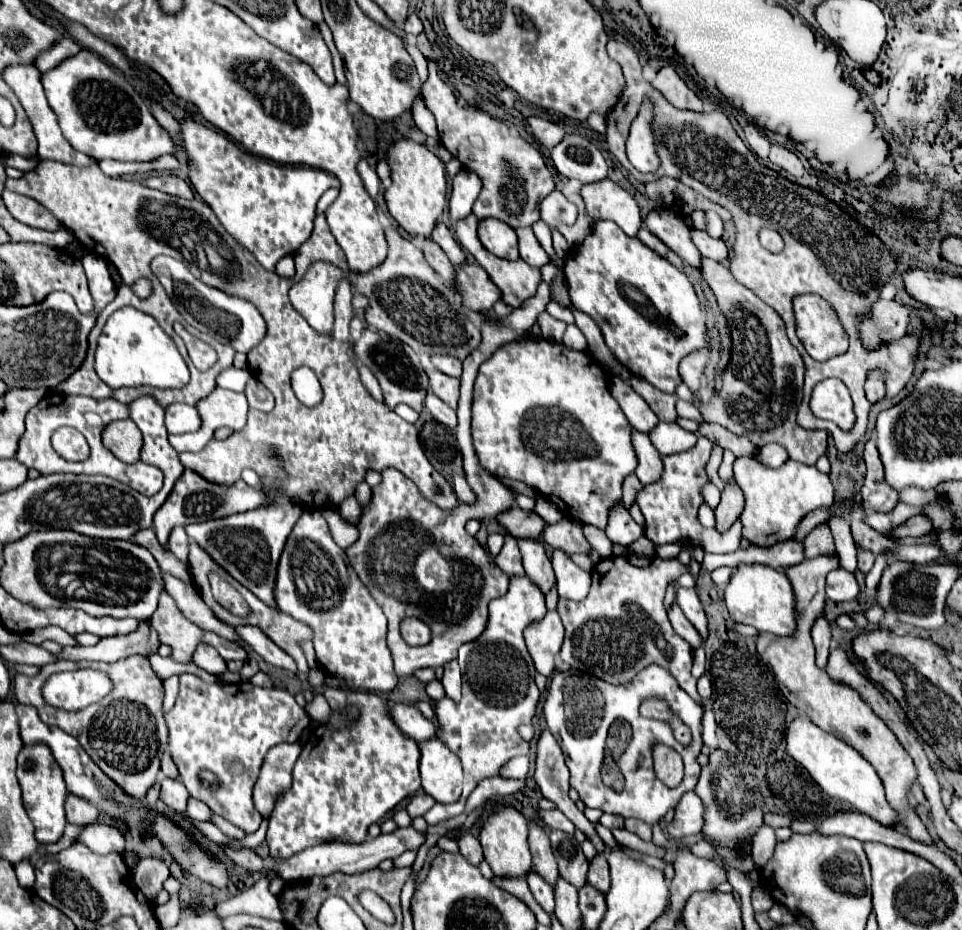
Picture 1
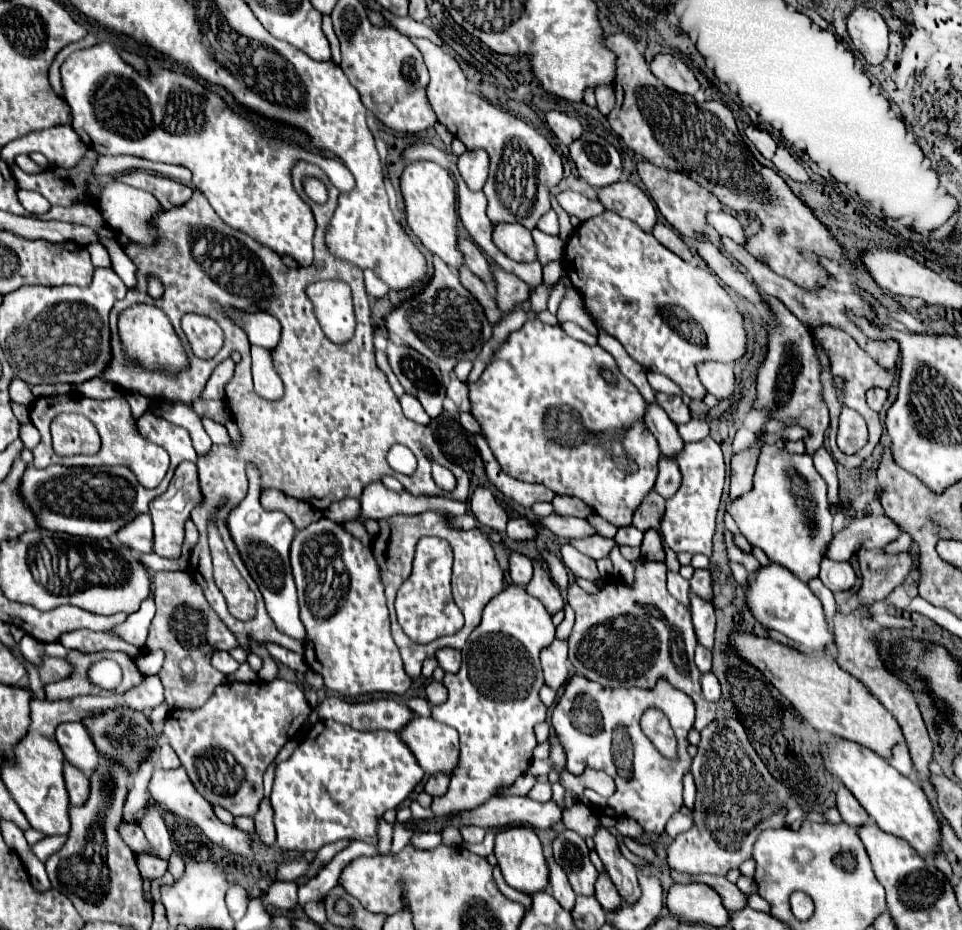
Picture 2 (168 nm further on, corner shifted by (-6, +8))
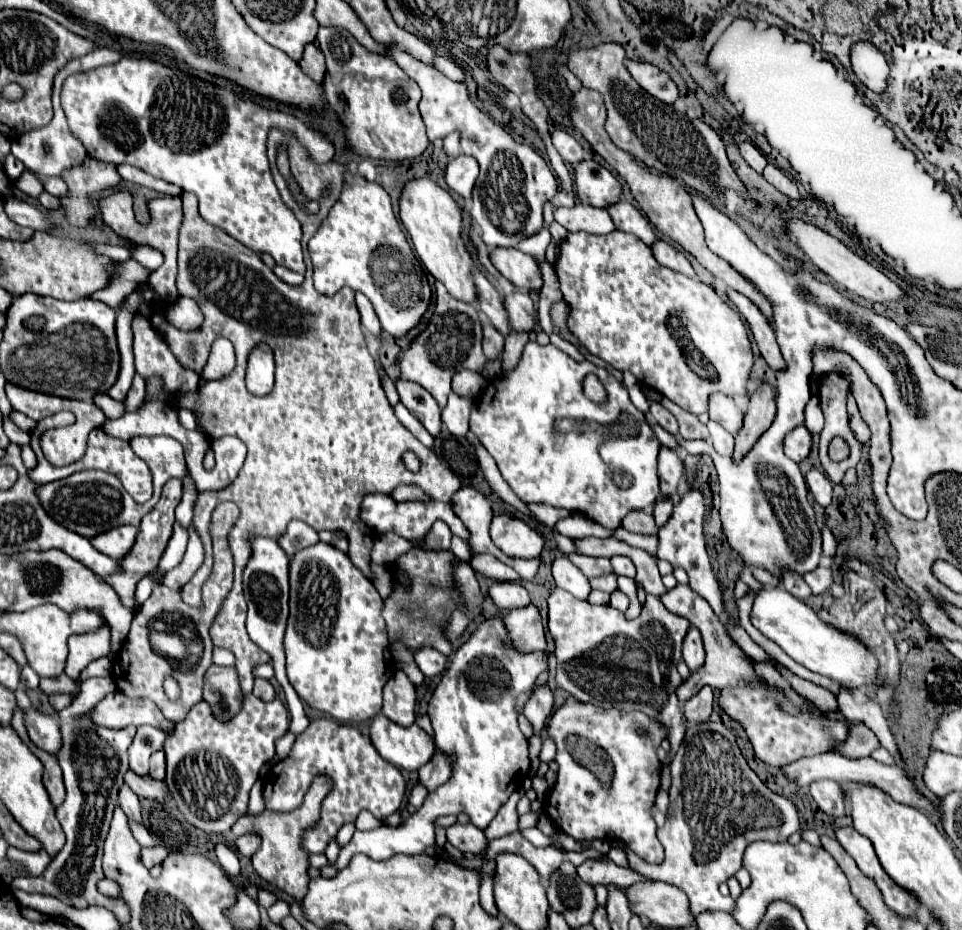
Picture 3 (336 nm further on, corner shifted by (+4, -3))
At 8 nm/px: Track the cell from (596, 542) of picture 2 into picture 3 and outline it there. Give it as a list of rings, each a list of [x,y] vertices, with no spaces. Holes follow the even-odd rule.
[[[569,555],[569,561],[577,565],[585,577],[601,577],[607,573],[613,573],[611,561],[609,559],[599,559],[599,557],[587,557],[587,555]]]

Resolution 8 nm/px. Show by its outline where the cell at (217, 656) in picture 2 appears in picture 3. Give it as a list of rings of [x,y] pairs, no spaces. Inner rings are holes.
[[[211,665],[205,673],[203,701],[209,703],[219,721],[231,721],[243,703],[243,693],[235,667]]]

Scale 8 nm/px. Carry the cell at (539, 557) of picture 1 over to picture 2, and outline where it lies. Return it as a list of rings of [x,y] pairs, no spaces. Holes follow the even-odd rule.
[[[533,560],[533,578],[527,584],[527,588],[529,588],[529,594],[533,594],[535,598],[539,598],[551,614],[555,614],[557,610],[561,610],[563,604],[565,604],[563,596],[561,596],[561,592],[557,588],[557,584],[553,582],[549,570],[543,566],[541,560]]]

